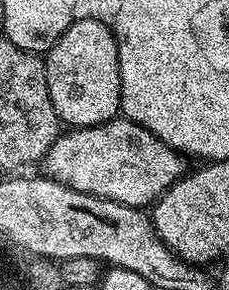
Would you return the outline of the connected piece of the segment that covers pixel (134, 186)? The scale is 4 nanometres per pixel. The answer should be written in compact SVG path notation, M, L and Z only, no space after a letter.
M117 118L93 128L61 131L54 146L50 146L42 158L42 172L45 177L64 183L82 194L143 209L155 204L174 181L185 175L184 164L185 157L150 134L150 130L133 120Z

